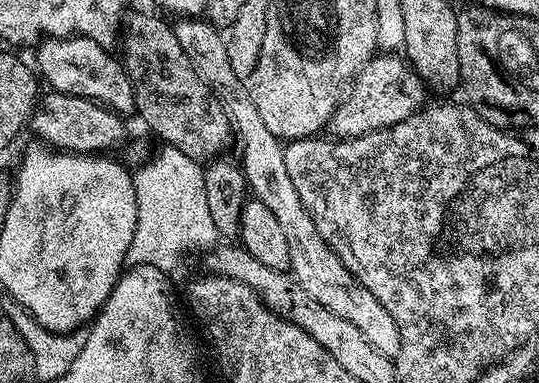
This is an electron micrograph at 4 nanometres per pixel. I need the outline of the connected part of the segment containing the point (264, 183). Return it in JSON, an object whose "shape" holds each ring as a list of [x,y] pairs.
{"shape":[[[198,17],[177,18],[174,30],[178,45],[186,49],[186,57],[190,57],[198,77],[202,77],[204,84],[212,91],[212,96],[222,105],[228,123],[232,126],[235,142],[240,142],[238,162],[244,169],[247,190],[258,201],[262,201],[262,205],[268,206],[270,213],[274,213],[286,233],[286,241],[290,245],[290,273],[298,281],[298,285],[302,285],[302,289],[306,289],[306,293],[310,293],[314,301],[326,305],[330,313],[346,317],[346,321],[355,325],[366,337],[366,341],[370,341],[379,352],[388,358],[395,358],[399,353],[400,339],[394,319],[384,305],[346,269],[345,260],[332,251],[319,236],[311,214],[305,209],[289,174],[286,173],[283,156],[285,144],[276,139],[270,129],[266,129],[262,117],[258,117],[258,109],[254,109],[254,101],[250,101],[246,89],[242,89],[242,81],[238,81],[234,73],[234,65],[230,65],[225,36],[211,23]]]}

